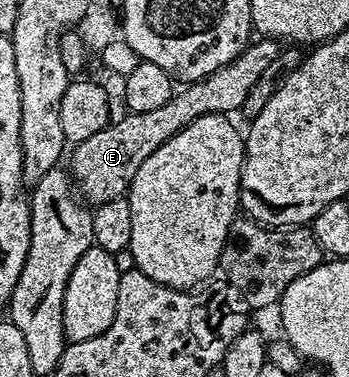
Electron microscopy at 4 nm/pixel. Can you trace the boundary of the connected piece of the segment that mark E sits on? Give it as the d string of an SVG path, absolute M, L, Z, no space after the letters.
M261 37L259 41L253 41L249 44L230 64L218 68L218 72L210 72L210 76L206 76L202 80L181 85L173 93L172 98L166 100L166 104L162 104L162 108L141 114L125 113L126 116L121 122L113 120L108 123L106 128L102 128L102 132L94 132L94 136L90 136L90 140L75 143L70 150L70 158L72 154L70 177L81 199L85 203L97 207L106 204L106 200L125 197L138 168L142 168L143 162L149 156L154 156L154 152L158 152L158 148L162 148L162 144L166 144L166 140L170 140L170 136L182 132L182 128L186 128L194 120L198 120L198 116L206 116L207 114L232 116L240 112L246 96L249 96L250 90L254 84L258 83L258 78L262 76L262 72L265 72L266 68L277 59L282 49L281 43L277 39Z

